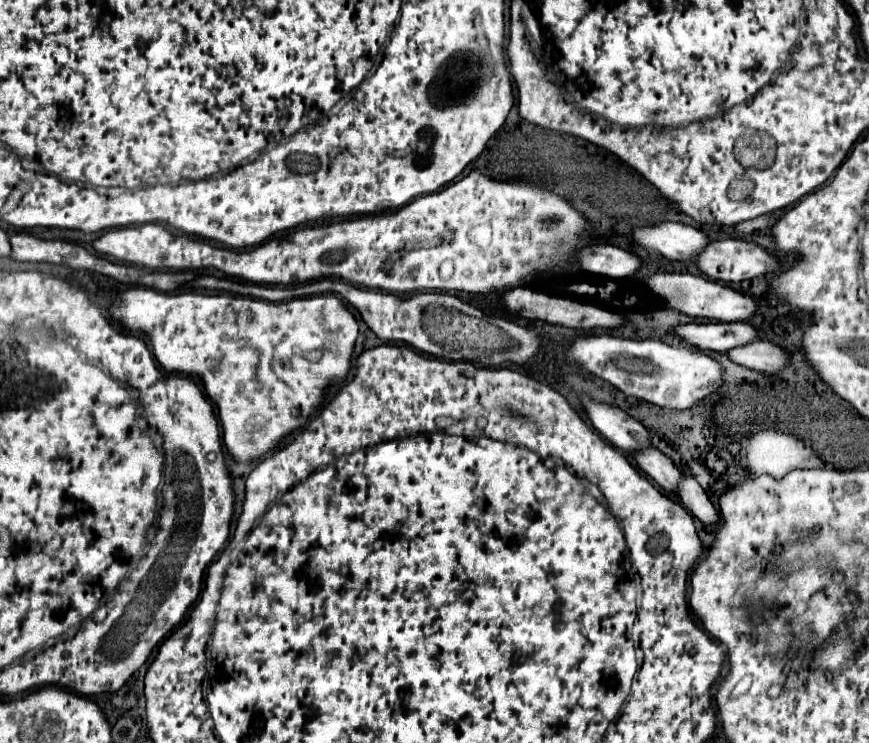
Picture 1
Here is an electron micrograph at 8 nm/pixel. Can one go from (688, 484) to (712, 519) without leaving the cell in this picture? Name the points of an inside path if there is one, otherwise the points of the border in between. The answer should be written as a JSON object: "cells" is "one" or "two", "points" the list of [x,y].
{"cells":"one","points":[[697,502]]}

